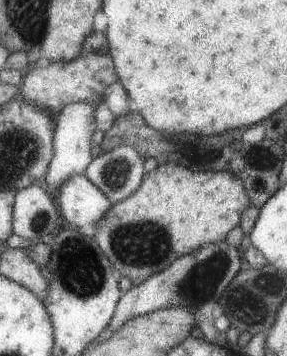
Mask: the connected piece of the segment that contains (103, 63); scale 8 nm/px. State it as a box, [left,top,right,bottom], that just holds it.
[20,32,118,116]

